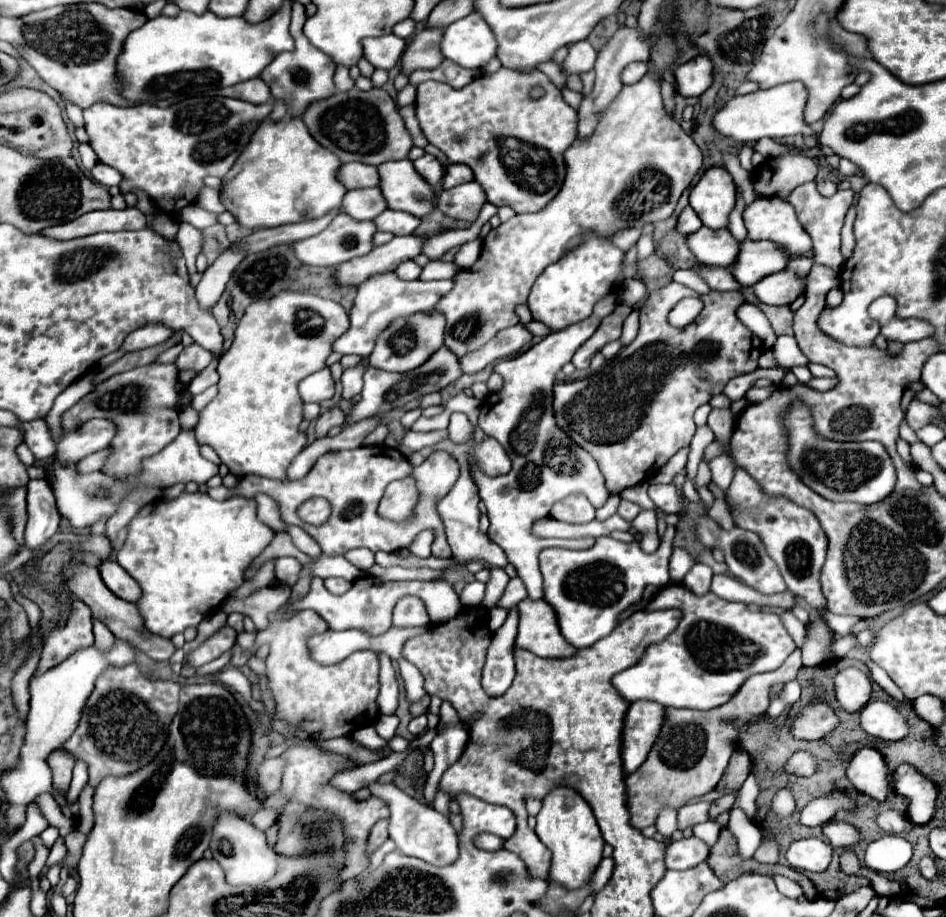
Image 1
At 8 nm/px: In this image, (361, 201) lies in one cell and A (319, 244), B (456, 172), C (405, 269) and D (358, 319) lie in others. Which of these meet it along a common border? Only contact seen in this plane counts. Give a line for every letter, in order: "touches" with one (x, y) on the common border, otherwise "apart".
A: touches (348, 214)
B: apart
C: apart
D: apart

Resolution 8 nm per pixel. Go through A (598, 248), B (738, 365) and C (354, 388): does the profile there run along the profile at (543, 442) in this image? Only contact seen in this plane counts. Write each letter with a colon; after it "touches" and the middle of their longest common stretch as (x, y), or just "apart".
A: touches (587, 317)
B: touches (575, 441)
C: apart

